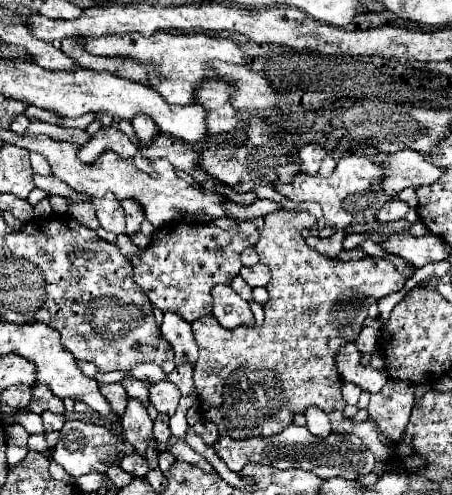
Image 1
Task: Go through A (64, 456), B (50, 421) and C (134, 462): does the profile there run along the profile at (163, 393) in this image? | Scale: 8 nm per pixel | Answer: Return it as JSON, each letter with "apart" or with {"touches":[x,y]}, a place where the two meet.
{"A":"apart","B":"apart","C":"apart"}

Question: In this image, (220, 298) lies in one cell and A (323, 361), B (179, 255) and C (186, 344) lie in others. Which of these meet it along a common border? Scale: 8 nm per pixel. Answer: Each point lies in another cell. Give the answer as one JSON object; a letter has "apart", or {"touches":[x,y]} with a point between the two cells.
{"A":{"touches":[225,327]},"B":{"touches":[212,290]},"C":"apart"}

